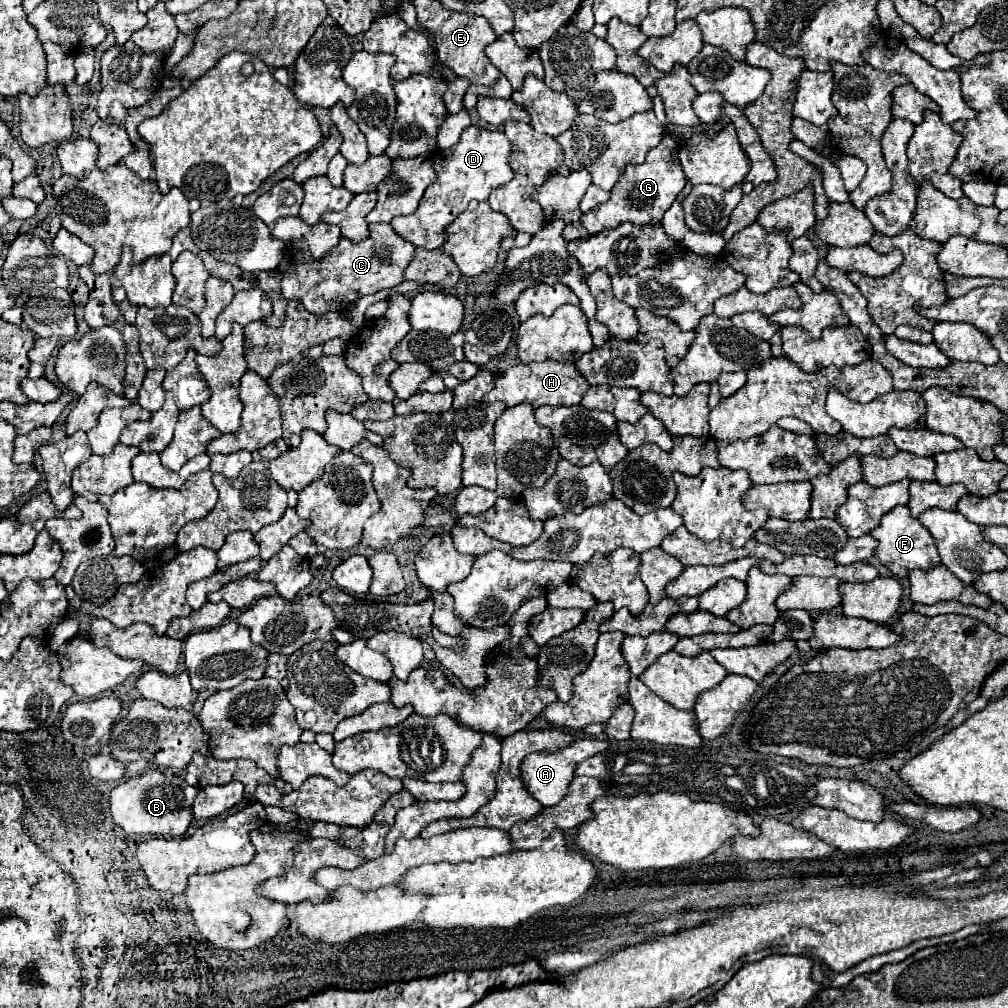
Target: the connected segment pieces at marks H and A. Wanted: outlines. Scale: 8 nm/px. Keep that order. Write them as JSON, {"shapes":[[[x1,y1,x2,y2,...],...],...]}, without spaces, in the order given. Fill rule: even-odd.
{"shapes":[[[554,360,536,362,536,364,516,364,516,366,508,368,506,372,498,374,494,380,496,380,494,388,486,394,486,398,482,398,484,402,502,400,502,402,506,402,506,406,516,406,516,404,522,404,522,402,530,402,534,410,542,404,548,404,548,406,576,406,576,404,580,404,584,392,590,386,586,382,586,378,574,368,574,364,564,364,564,362,554,362]],[[574,740,572,744,564,746,562,750,556,752,532,752,530,756,524,758,524,762,520,764,520,776,522,782,526,786,526,790,542,804,542,806,554,806,558,804,566,792,568,792,568,784,574,778,574,768,578,762,602,752,608,748,608,742,604,740]]]}

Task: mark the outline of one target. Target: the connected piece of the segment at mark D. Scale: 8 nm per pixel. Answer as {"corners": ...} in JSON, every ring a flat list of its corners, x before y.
{"corners":[[468,126,454,148,434,158,434,170,438,178,432,186,426,188,422,202,418,204,418,210,414,210,414,214,394,218,392,228,414,246,422,246,428,250,440,248,446,240,444,234,446,226,454,222,454,218,462,210,466,210,470,200,486,200,492,188,512,180,508,154,510,154,510,142,504,136,504,132]]}

